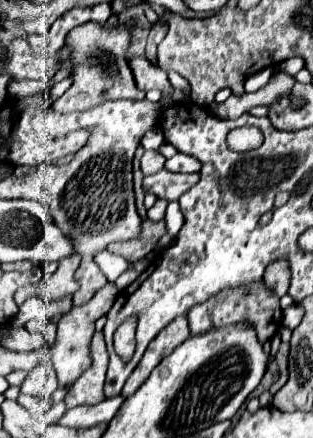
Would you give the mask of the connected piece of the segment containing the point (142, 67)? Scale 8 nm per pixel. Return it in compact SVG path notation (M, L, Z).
M131 56L127 60L131 64L131 72L135 76L135 84L139 90L153 90L153 88L159 88L165 92L163 100L161 100L161 106L171 106L173 100L171 100L171 84L169 84L169 78L167 78L167 72L149 64L149 60L145 56Z

